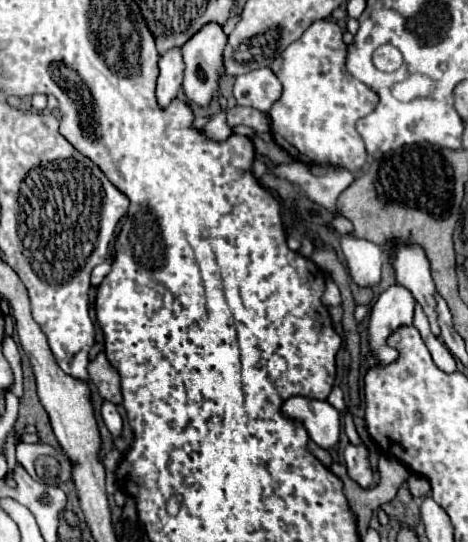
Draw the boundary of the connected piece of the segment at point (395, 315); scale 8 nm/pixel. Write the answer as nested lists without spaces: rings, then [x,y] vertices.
[[[401,284],[389,286],[373,304],[369,316],[369,344],[381,362],[387,364],[397,358],[395,350],[391,350],[385,340],[391,330],[413,324],[413,308],[415,298]]]

